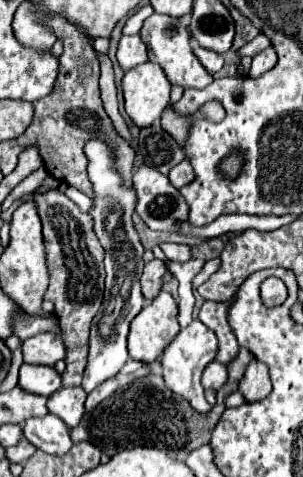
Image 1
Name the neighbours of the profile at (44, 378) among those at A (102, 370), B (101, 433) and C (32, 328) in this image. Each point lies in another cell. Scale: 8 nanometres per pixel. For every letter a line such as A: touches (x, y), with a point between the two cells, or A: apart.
A: apart
B: apart
C: apart

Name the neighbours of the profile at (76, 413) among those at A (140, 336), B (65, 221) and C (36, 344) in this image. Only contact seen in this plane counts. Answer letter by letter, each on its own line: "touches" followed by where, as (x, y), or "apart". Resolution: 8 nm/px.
A: apart
B: touches (71, 386)
C: apart

